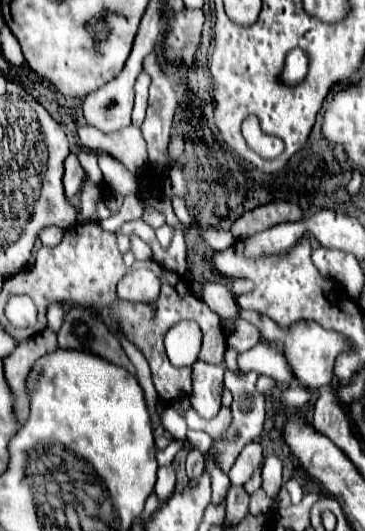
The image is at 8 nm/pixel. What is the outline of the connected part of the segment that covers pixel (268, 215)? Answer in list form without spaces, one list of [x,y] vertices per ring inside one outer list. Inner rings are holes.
[[[275,200],[269,204],[263,204],[255,210],[245,212],[241,218],[235,220],[231,232],[235,234],[255,234],[263,232],[275,224],[281,222],[295,222],[301,220],[301,208],[297,204],[285,202],[285,200]]]

